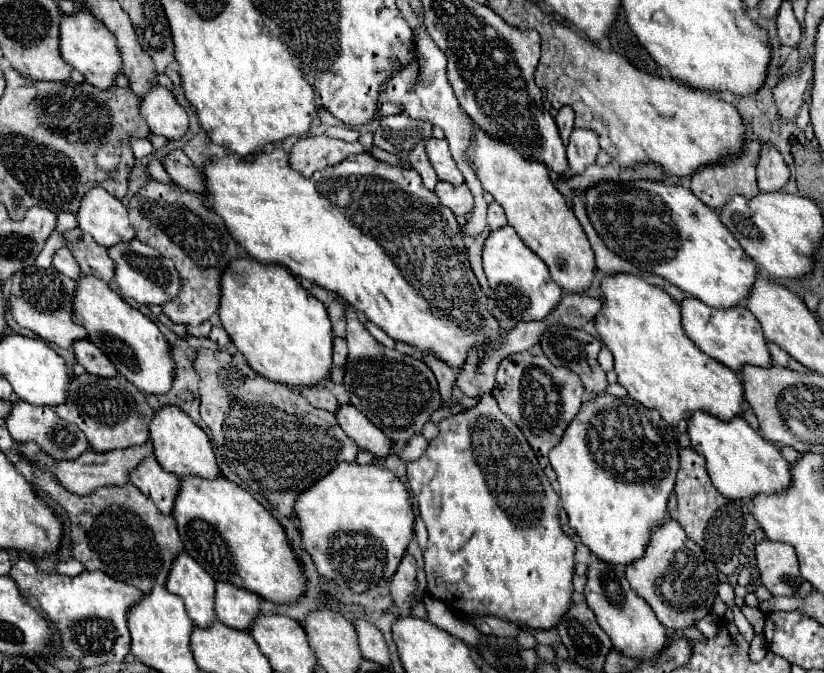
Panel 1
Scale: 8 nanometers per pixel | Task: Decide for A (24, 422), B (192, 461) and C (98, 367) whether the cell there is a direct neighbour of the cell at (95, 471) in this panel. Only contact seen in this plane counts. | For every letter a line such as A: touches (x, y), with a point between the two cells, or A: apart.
A: touches (49, 454)
B: touches (152, 446)
C: apart

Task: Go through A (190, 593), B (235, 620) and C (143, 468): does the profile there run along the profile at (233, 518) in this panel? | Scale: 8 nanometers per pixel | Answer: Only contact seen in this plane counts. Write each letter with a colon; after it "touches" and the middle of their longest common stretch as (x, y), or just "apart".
A: touches (199, 565)
B: touches (240, 587)
C: touches (175, 496)

